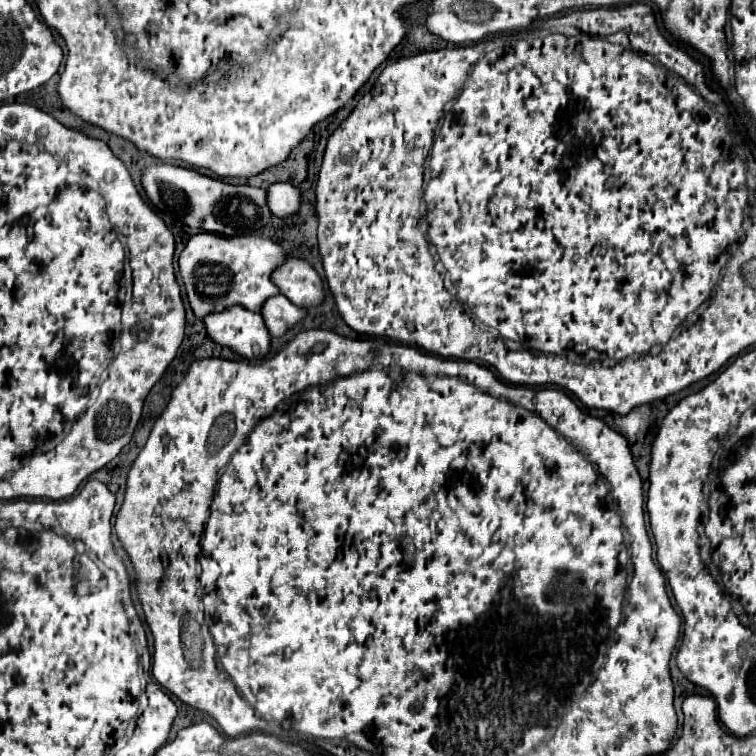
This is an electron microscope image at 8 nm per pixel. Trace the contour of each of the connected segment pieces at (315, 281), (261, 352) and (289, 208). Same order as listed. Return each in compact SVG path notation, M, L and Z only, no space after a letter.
M287 255L283 265L273 271L271 279L297 307L311 307L323 301L323 283L315 269L303 259Z
M243 305L209 313L203 321L215 343L231 347L249 361L261 361L269 351L269 331L263 325L263 317Z
M273 183L267 189L267 207L275 217L289 217L299 209L299 191L291 183Z

